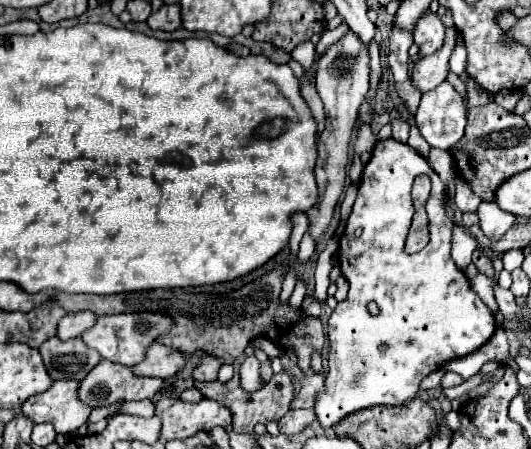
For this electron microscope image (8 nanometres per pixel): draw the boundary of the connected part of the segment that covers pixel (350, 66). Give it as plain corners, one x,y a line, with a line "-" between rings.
351,30
337,42
333,44
323,58
319,58
319,70
317,70
317,92
321,90
321,100
325,106
327,114
327,124
325,130
319,138
319,158
315,164
315,180
319,186
319,202
313,206
307,216
311,222
311,236
313,240
319,240
325,228
331,222
333,208
343,192
345,186
345,176
347,176
347,162
349,162
349,140
355,128
355,122
359,118
359,106
369,90
369,54
367,46
359,42
357,34
351,34

